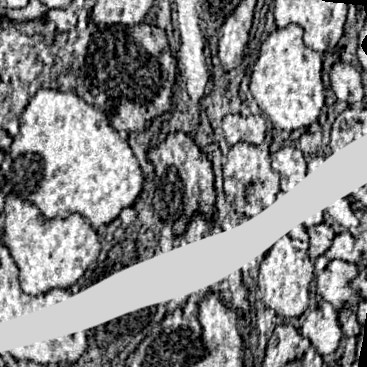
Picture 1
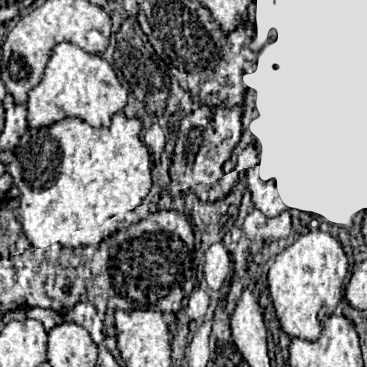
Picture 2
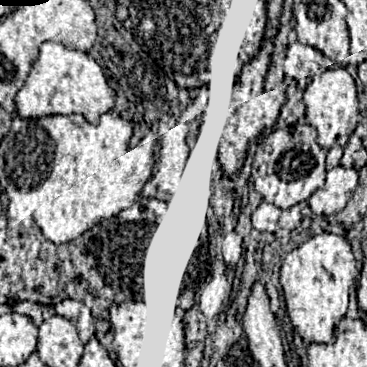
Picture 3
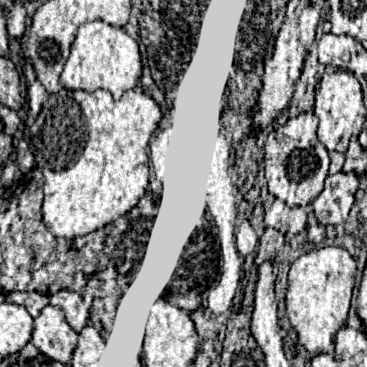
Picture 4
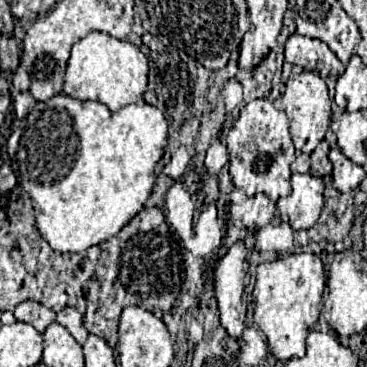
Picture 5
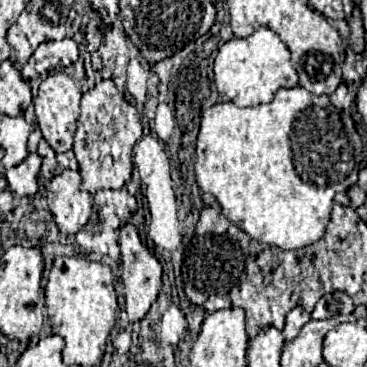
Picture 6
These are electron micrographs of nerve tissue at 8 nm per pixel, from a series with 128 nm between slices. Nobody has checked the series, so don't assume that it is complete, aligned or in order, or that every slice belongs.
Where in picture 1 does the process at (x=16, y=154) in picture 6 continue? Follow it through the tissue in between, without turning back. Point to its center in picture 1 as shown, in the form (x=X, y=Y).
(x=335, y=283)

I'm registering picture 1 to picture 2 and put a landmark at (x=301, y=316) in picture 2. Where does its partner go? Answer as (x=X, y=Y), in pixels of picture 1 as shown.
(x=285, y=44)

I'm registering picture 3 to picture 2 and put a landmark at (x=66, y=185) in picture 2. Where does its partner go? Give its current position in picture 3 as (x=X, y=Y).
(x=52, y=187)

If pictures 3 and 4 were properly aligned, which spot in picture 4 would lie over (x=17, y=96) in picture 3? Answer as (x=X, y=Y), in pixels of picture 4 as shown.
(x=55, y=75)

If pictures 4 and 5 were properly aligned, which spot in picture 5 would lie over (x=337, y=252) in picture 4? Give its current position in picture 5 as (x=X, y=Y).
(x=311, y=253)

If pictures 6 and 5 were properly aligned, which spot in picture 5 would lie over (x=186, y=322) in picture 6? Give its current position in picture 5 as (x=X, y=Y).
(x=180, y=322)

